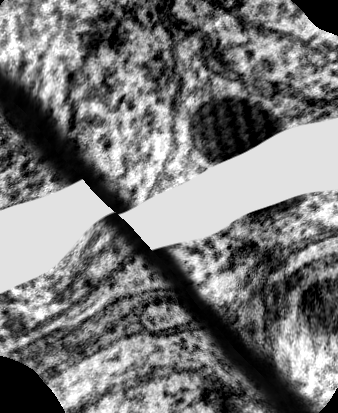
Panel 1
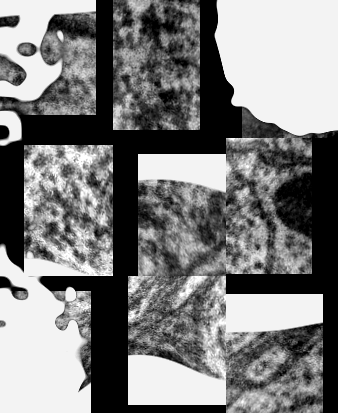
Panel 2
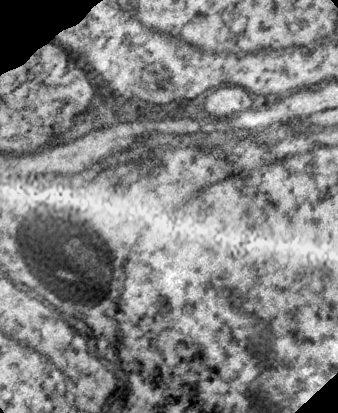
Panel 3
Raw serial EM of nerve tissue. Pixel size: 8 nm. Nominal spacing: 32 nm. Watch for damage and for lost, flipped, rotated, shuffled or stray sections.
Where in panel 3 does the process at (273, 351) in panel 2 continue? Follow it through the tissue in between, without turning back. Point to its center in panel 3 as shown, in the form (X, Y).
(227, 100)

